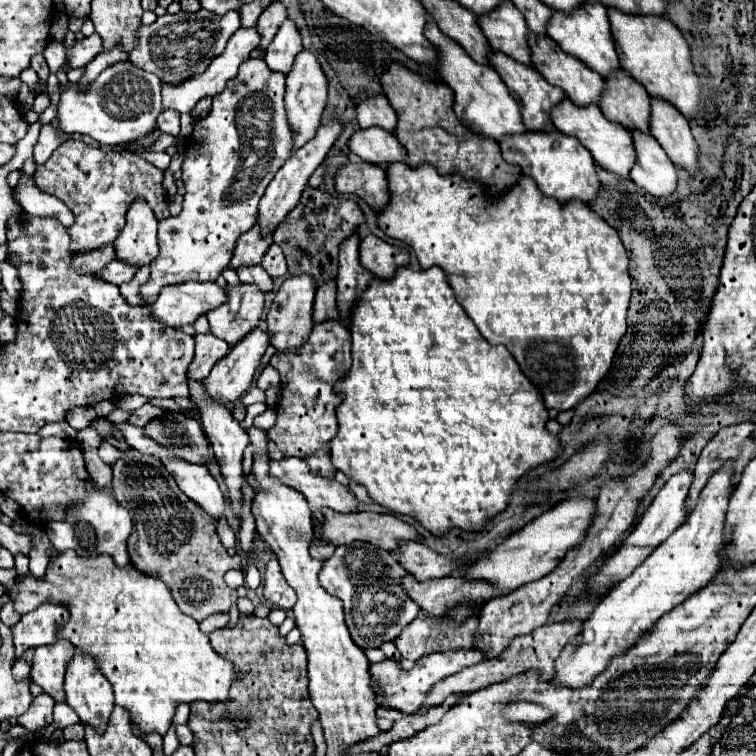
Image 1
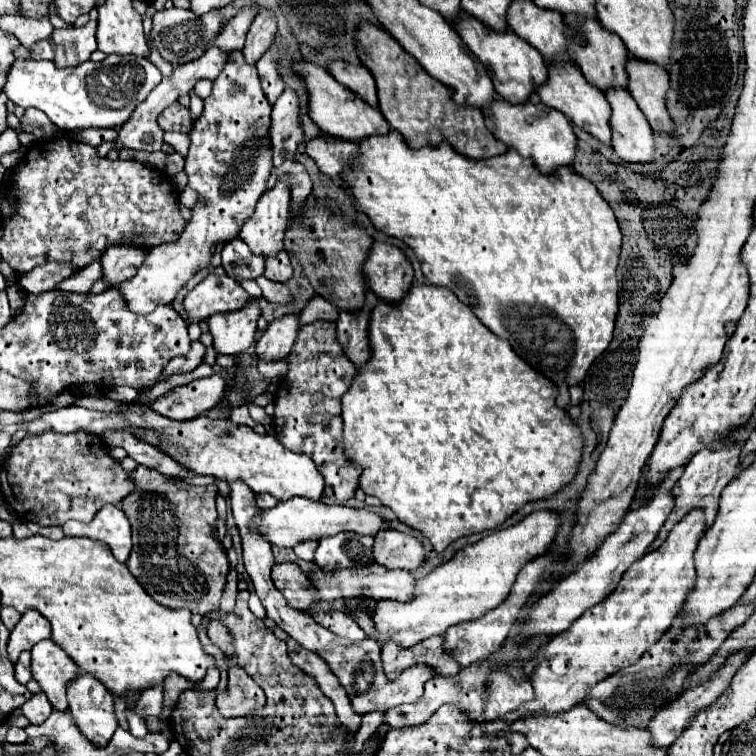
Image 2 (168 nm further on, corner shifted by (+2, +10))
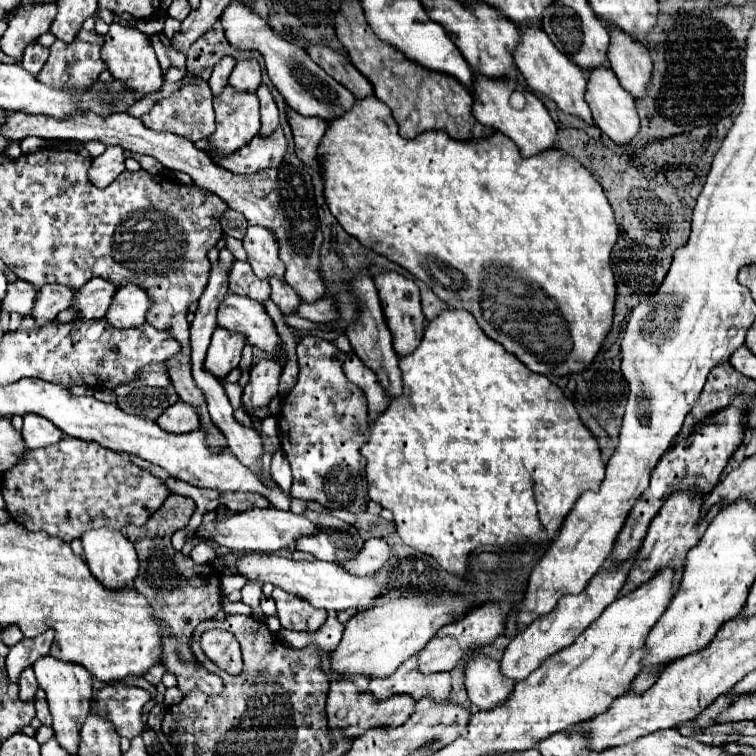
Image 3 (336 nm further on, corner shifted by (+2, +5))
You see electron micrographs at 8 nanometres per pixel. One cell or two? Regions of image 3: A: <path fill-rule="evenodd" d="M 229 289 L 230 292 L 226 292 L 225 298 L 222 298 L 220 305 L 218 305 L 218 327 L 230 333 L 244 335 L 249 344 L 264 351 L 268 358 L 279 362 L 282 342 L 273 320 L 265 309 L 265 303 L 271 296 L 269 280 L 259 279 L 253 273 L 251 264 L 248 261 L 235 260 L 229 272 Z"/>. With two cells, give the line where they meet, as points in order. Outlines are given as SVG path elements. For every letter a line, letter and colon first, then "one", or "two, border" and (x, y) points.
A: two, border (230, 292), (248, 296), (264, 306)

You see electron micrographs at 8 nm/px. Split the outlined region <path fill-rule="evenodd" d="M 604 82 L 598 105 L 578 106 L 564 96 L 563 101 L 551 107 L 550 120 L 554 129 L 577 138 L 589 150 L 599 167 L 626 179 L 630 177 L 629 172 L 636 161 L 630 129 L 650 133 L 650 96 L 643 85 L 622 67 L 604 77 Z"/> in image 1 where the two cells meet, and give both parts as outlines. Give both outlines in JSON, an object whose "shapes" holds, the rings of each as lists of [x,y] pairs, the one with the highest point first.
{"shapes":[[[[622,67],[604,77],[604,82],[598,104],[604,117],[626,129],[650,133],[650,96],[643,85]]],[[[564,96],[563,101],[551,107],[550,120],[554,129],[577,138],[581,145],[589,150],[594,158],[594,163],[599,164],[599,167],[625,179],[630,177],[629,172],[636,161],[630,129],[617,125],[604,117],[599,105],[578,106]]]]}

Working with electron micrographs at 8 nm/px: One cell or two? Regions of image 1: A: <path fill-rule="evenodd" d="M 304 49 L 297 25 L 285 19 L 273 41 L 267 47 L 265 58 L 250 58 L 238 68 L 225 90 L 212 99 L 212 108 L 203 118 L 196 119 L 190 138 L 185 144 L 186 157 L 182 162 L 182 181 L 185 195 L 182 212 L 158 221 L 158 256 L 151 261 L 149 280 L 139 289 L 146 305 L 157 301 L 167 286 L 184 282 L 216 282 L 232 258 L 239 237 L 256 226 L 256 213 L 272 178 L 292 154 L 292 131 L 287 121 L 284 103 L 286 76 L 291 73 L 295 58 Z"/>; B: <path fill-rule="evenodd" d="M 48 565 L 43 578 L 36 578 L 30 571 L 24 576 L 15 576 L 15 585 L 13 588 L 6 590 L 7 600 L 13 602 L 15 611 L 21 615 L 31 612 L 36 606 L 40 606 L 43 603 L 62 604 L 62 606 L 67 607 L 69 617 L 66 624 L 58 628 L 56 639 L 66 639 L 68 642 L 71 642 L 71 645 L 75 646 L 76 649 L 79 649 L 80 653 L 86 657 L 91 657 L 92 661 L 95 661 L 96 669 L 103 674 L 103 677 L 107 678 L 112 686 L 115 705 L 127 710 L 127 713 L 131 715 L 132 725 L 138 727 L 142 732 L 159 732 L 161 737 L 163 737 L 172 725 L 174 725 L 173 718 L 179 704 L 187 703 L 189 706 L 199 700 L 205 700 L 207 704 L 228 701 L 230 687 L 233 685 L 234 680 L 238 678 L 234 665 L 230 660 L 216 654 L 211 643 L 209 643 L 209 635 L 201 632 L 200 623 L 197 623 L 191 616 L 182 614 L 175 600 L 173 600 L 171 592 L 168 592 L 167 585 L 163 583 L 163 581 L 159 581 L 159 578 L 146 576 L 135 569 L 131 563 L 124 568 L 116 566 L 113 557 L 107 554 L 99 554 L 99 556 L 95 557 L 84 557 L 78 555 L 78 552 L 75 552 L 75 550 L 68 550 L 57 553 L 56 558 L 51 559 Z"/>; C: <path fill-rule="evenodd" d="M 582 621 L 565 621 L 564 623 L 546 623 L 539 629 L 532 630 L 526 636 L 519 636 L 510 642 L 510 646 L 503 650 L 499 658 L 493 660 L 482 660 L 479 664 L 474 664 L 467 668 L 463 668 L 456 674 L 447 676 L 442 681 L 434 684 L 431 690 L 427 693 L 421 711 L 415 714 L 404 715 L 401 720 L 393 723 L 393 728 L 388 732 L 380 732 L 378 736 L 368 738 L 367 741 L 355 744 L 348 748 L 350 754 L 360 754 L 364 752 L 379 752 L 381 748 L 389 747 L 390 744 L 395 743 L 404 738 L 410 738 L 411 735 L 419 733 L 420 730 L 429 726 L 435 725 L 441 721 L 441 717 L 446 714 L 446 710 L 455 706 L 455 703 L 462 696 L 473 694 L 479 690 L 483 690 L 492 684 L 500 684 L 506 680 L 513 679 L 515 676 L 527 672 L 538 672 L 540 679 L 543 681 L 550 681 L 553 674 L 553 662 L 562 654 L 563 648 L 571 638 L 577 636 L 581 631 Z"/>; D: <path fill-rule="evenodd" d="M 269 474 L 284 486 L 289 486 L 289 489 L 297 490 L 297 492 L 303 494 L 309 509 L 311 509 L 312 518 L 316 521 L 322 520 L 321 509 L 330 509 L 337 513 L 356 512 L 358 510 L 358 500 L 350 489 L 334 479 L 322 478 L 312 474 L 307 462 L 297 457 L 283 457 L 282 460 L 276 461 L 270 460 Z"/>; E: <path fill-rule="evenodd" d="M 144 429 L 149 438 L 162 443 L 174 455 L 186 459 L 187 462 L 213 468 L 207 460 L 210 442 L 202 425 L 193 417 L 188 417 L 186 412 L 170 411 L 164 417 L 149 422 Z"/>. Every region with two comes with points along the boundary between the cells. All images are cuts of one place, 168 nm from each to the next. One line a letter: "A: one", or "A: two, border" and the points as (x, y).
A: two, border (262, 59), (269, 69), (279, 72), (285, 77)
B: one
C: two, border (461, 696), (459, 694), (449, 695), (440, 704), (421, 711)
D: one
E: one

